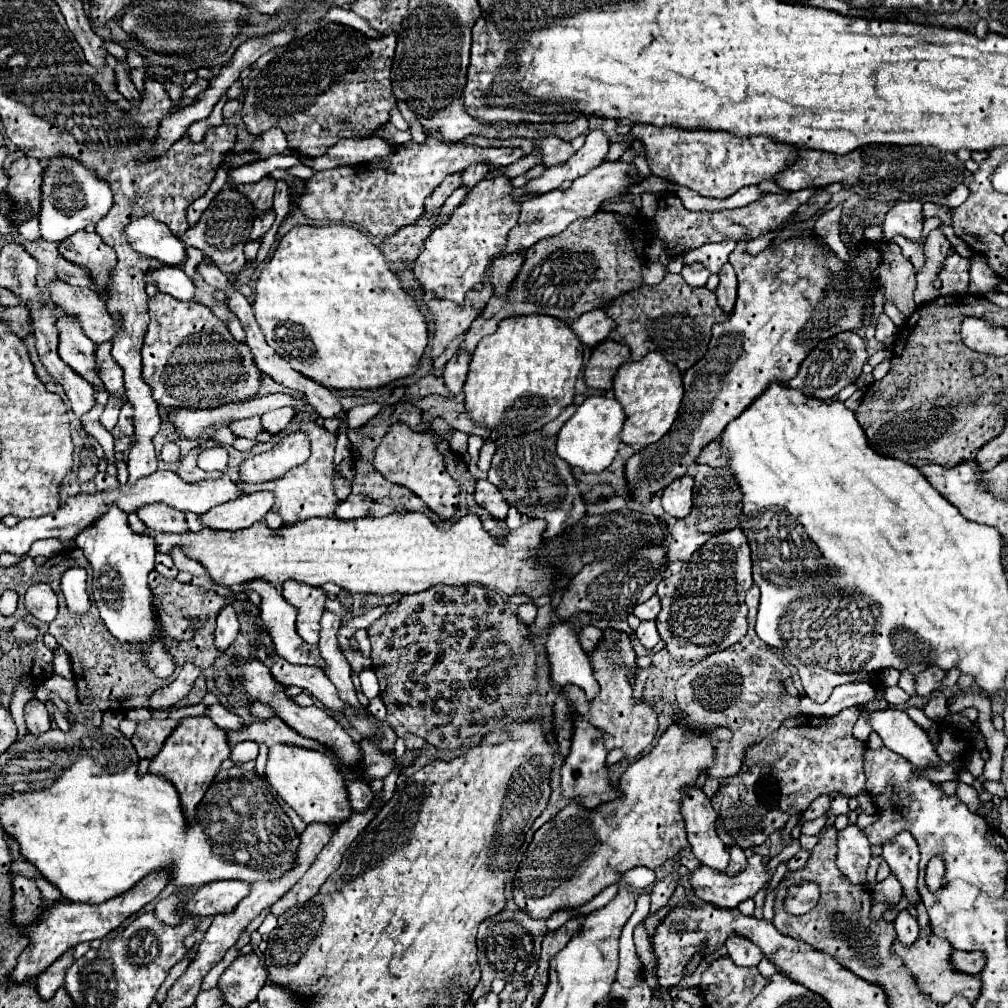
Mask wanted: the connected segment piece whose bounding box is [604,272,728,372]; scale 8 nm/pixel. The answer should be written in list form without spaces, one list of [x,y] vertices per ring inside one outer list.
[[[666,272],[664,280],[656,286],[642,284],[640,292],[630,290],[618,296],[604,306],[604,312],[616,322],[616,328],[608,338],[626,344],[632,352],[632,360],[640,360],[648,352],[660,352],[682,372],[704,356],[712,326],[728,320],[728,314],[718,306],[714,290],[708,290],[706,286],[692,288],[680,274],[672,272]]]

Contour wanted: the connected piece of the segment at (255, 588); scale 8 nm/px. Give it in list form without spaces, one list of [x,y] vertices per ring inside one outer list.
[[[256,578],[256,580],[248,580],[242,584],[244,590],[252,590],[252,592],[258,592],[262,602],[260,602],[260,620],[262,620],[262,626],[264,630],[272,636],[272,642],[274,642],[274,648],[278,652],[278,656],[282,656],[284,660],[292,662],[292,664],[308,664],[308,666],[324,666],[320,664],[320,654],[318,654],[318,648],[316,646],[310,646],[308,642],[300,640],[300,636],[296,634],[296,628],[294,628],[294,620],[296,620],[296,608],[292,604],[288,604],[288,600],[280,594],[280,590],[276,586],[272,586],[270,582],[266,582],[264,578]]]

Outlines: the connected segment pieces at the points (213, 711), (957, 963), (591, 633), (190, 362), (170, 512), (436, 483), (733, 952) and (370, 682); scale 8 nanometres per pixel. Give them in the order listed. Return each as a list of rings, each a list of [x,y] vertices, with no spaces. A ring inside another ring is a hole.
[[[222,704],[210,706],[210,708],[208,708],[208,716],[212,718],[214,724],[218,724],[218,726],[224,728],[224,730],[236,730],[236,732],[238,732],[238,730],[244,728],[244,720],[242,720],[238,714],[234,714],[232,710],[224,708]]]
[[[954,950],[950,954],[950,962],[952,962],[952,966],[958,972],[976,974],[984,966],[984,956],[982,956],[982,952],[960,952],[960,950]]]
[[[582,626],[578,630],[578,640],[580,640],[580,646],[588,652],[596,646],[596,640],[600,640],[600,630],[594,626]]]
[[[158,292],[148,302],[150,324],[142,346],[142,378],[164,408],[216,408],[258,392],[262,374],[244,342],[232,338],[222,320],[198,302],[180,302]]]
[[[148,504],[138,510],[138,518],[156,532],[174,532],[174,534],[188,532],[188,522],[184,518],[184,512],[168,508],[166,504]]]
[[[394,424],[388,430],[388,434],[384,436],[382,444],[376,448],[374,466],[390,482],[402,484],[408,490],[412,490],[416,496],[420,496],[432,512],[440,514],[442,520],[452,518],[452,514],[458,506],[460,488],[456,486],[456,482],[446,472],[444,462],[442,462],[442,454],[436,450],[436,444],[434,444],[434,436],[412,432],[406,424]]]
[[[738,934],[728,936],[726,948],[728,948],[730,958],[738,966],[758,966],[758,962],[762,960],[762,950],[744,936],[738,936]]]
[[[374,670],[360,672],[360,684],[362,684],[362,692],[366,698],[378,696],[378,678],[376,678]]]

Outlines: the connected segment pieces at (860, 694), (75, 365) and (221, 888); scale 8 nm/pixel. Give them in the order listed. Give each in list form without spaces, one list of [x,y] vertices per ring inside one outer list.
[[[852,682],[852,684],[836,686],[824,704],[804,696],[800,702],[800,712],[804,716],[828,718],[828,716],[836,716],[840,710],[848,706],[866,704],[870,700],[882,698],[882,694],[884,694],[884,688],[874,688],[870,682]]]
[[[60,316],[58,322],[58,356],[74,370],[78,372],[82,378],[86,378],[92,386],[96,388],[104,388],[102,380],[96,376],[96,364],[94,364],[94,350],[96,346],[92,344],[92,340],[84,334],[80,320],[76,316]]]
[[[212,882],[200,886],[186,902],[184,914],[222,914],[224,908],[236,908],[236,904],[250,892],[250,884],[238,882]]]

